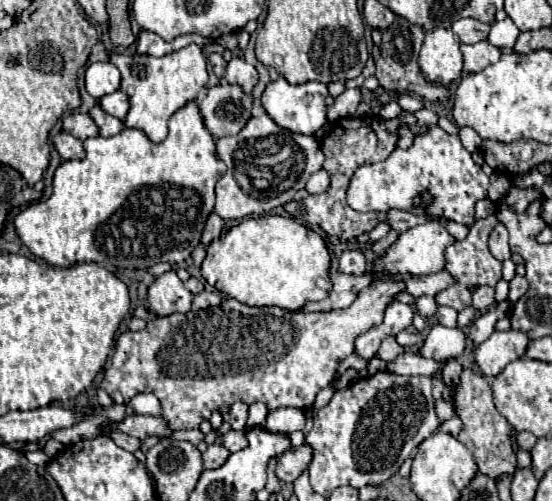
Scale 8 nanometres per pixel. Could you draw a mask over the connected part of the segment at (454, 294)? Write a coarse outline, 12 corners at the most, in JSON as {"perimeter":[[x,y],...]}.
{"perimeter":[[497,217],[477,219],[467,239],[445,249],[453,283],[435,295],[455,311],[473,287],[495,285],[503,263],[487,239]]}

